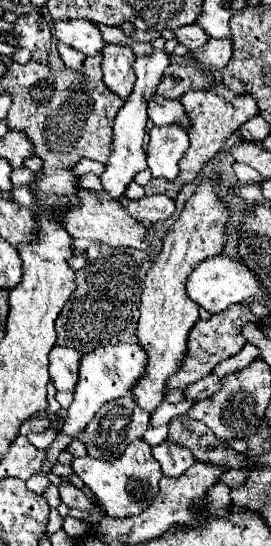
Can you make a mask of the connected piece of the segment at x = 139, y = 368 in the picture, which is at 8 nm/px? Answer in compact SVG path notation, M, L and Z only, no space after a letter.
M117 344L117 346L103 346L97 348L81 358L81 370L79 370L79 382L75 386L75 398L73 404L67 410L67 418L63 422L63 428L59 434L65 434L69 438L77 438L79 432L87 428L87 424L93 420L95 412L111 398L131 396L131 390L135 384L143 378L147 364L147 354L141 348L141 344Z

